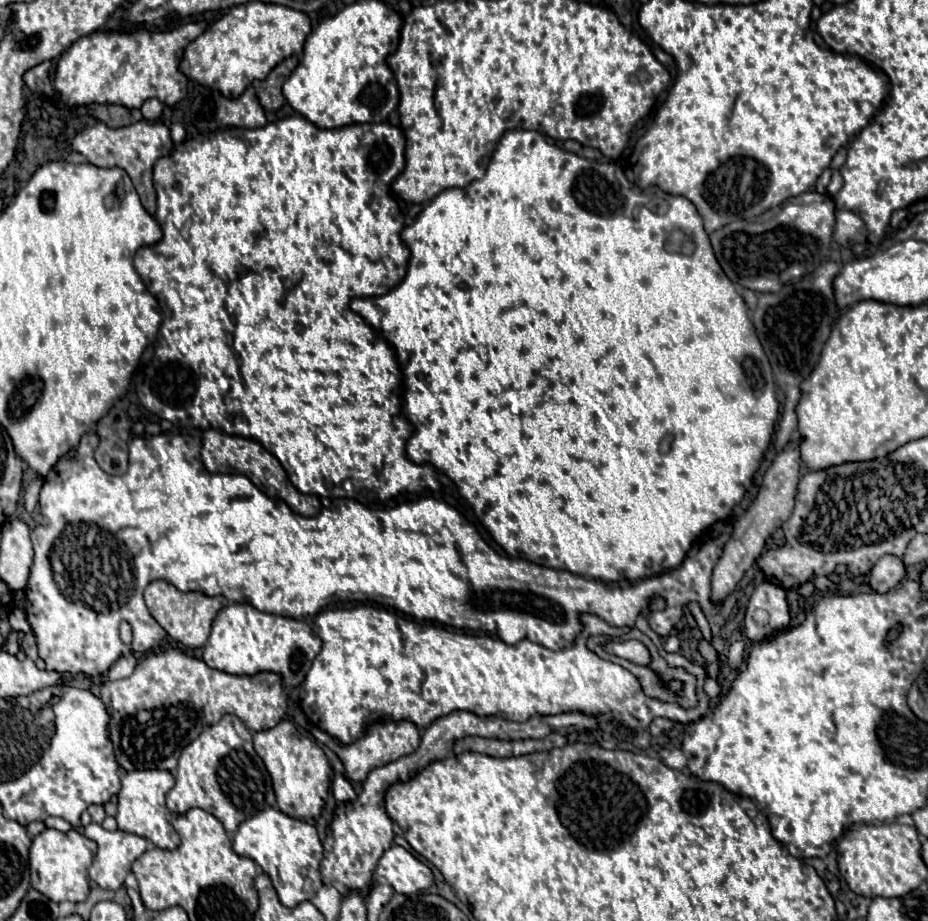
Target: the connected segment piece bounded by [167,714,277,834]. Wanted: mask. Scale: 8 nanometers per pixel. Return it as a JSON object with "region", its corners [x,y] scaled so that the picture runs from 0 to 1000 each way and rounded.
{"region":[[[253,775],[240,777],[238,784],[225,788],[212,803],[197,812],[189,836],[189,853],[180,862],[180,877],[184,882],[199,884],[204,877],[217,877],[236,888],[247,906],[262,890],[281,882],[281,877],[296,873],[292,843],[273,812],[270,793]]]}

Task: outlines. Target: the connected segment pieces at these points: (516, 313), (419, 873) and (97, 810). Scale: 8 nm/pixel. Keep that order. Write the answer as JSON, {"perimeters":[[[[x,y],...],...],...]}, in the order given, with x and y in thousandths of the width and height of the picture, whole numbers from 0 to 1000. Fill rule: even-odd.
{"perimeters":[[[[548,141],[538,152],[523,193],[501,204],[477,206],[443,245],[434,248],[432,258],[443,271],[441,293],[434,306],[413,321],[383,324],[378,334],[389,341],[395,352],[408,356],[428,382],[436,408],[434,450],[447,463],[439,480],[439,495],[454,504],[458,491],[460,502],[492,526],[495,536],[510,549],[516,567],[523,569],[548,604],[650,632],[691,630],[730,617],[747,586],[760,573],[781,565],[786,556],[790,556],[810,527],[811,517],[832,480],[841,442],[831,397],[805,343],[805,330],[775,289],[747,219],[736,213],[717,211],[708,202],[691,208],[676,195],[669,180],[630,174],[600,156],[592,156],[587,145],[579,141]],[[704,219],[717,219],[717,228],[702,230],[697,221]],[[719,250],[740,252],[749,265],[747,276],[719,274]],[[719,471],[727,478],[721,491],[712,491],[712,480]]],[[[428,916],[411,929],[404,949],[415,953],[430,971],[445,971],[467,960],[467,947],[443,925]]],[[[96,875],[96,877],[89,882],[87,893],[89,893],[89,895],[96,895],[96,893],[105,893],[105,895],[109,895],[111,888],[113,888],[113,879],[111,879],[111,875]]]]}

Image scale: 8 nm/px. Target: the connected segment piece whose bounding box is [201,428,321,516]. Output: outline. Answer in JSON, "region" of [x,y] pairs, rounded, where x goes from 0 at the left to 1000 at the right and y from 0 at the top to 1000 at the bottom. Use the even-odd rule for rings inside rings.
{"region":[[[221,467],[219,469],[219,486],[217,486],[217,497],[219,504],[225,512],[245,512],[245,515],[262,515],[266,517],[281,534],[286,534],[290,541],[298,541],[303,539],[318,556],[327,558],[327,560],[339,560],[346,554],[346,545],[342,539],[337,536],[324,536],[316,530],[307,530],[307,526],[311,526],[309,521],[309,512],[305,510],[305,506],[301,504],[301,499],[290,493],[279,480],[268,478],[268,476],[260,476],[260,473],[247,473],[238,467]]]}

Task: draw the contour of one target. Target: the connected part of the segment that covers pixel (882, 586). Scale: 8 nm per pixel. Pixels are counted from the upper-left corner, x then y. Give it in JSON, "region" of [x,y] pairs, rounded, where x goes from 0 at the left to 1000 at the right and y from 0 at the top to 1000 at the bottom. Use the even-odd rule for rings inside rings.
{"region":[[[954,602],[939,619],[939,638],[945,643],[956,643],[964,638],[975,625],[975,612],[969,604]]]}

